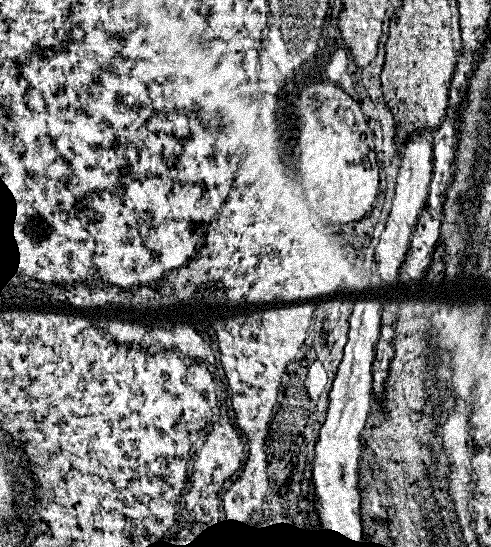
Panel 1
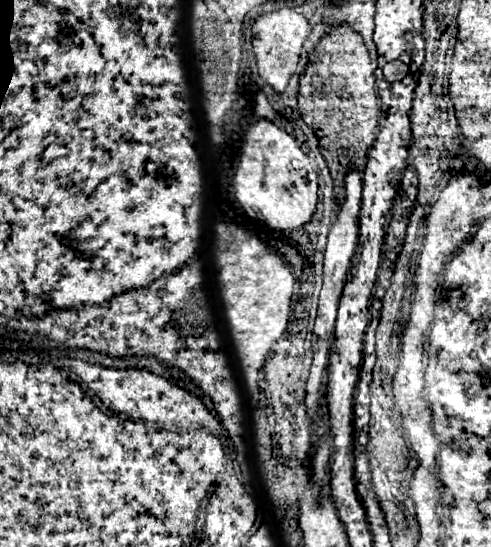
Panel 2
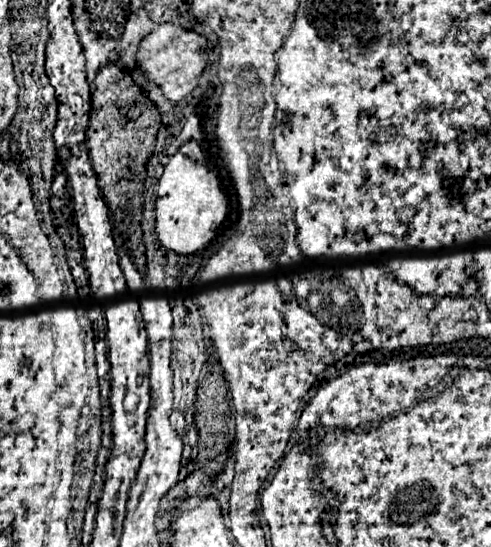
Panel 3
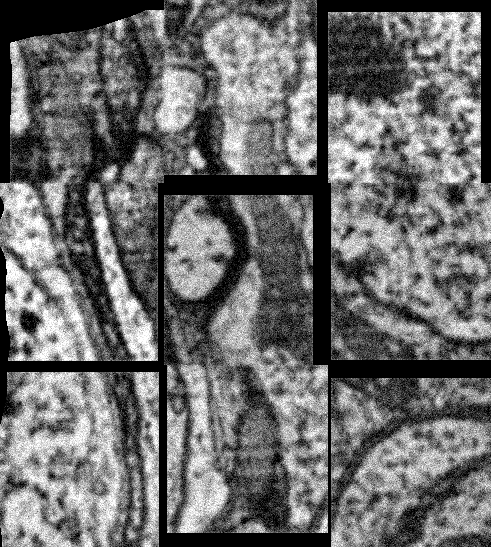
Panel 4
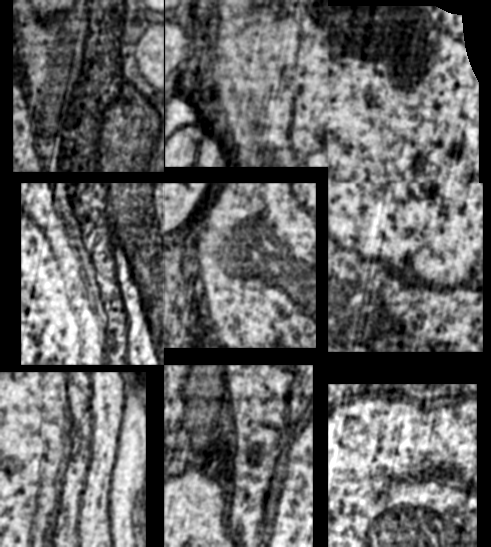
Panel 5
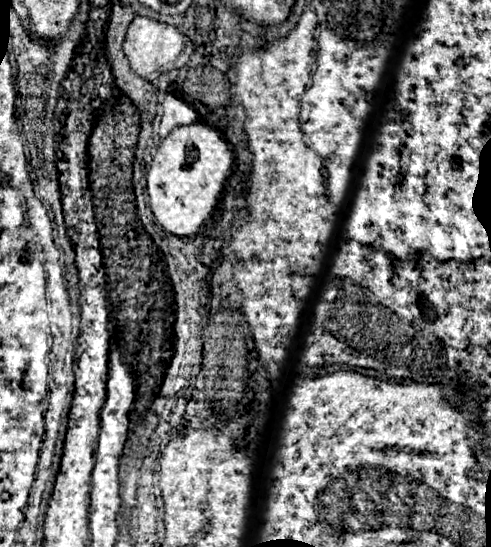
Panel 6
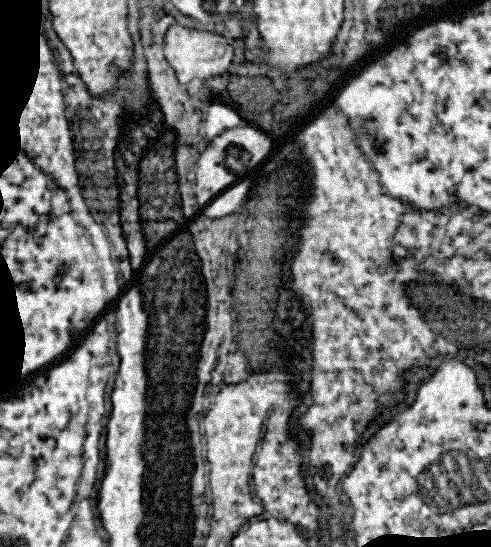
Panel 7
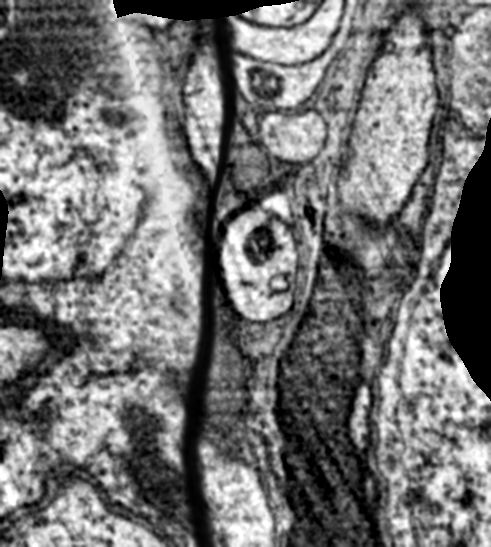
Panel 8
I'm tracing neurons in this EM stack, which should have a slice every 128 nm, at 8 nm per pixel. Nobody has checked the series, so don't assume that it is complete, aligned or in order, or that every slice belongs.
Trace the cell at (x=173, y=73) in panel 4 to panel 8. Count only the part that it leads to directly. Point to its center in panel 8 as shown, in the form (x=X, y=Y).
(x=295, y=139)

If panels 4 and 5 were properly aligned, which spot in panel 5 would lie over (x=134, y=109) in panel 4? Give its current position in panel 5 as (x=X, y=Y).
(x=118, y=36)

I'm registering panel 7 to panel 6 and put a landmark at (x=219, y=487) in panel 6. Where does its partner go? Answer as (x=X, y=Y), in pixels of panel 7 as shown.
(x=255, y=459)

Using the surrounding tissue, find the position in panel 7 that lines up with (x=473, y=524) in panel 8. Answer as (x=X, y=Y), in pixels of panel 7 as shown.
(x=27, y=431)

